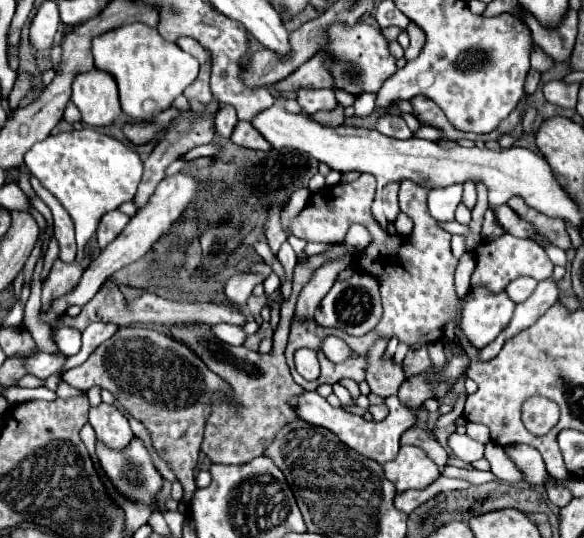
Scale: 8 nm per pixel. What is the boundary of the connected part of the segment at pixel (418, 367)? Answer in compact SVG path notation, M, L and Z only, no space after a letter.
M419 345L419 347L411 347L403 359L403 367L405 367L405 377L423 373L431 369L431 361L427 355L427 345Z

